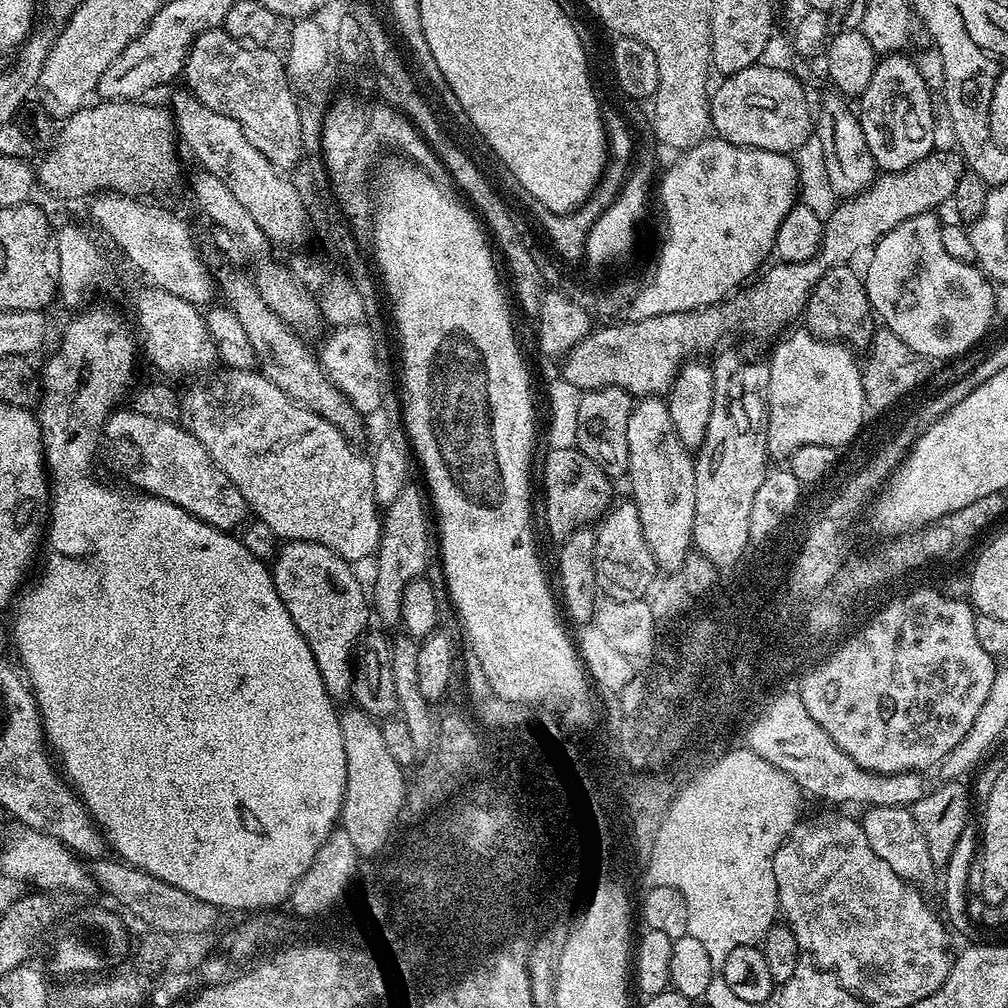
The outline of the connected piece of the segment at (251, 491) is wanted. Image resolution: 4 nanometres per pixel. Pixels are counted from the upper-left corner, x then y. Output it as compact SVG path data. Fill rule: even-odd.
M259 370L249 372L229 371L227 375L228 377L224 380L224 389L221 390L220 397L217 400L208 400L208 392L204 388L192 388L188 393L184 392L180 398L182 420L192 436L198 438L198 442L202 442L202 446L222 470L222 474L226 474L226 478L230 478L230 482L242 494L242 498L248 503L251 515L253 517L257 516L274 535L281 536L279 538L281 541L309 540L310 542L318 542L349 562L364 560L368 555L371 557L379 549L380 529L382 527L382 512L377 505L374 494L374 470L372 469L371 459L367 455L364 457L352 445L355 443L349 437L341 434L337 428L330 426L330 422L326 422L326 418L322 418L318 414L306 410L298 402L294 402L286 393L278 390L278 386L274 386L274 382L267 380Z

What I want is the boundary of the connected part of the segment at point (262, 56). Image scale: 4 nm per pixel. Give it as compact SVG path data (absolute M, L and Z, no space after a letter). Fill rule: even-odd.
M223 30L204 32L193 42L184 62L182 76L188 79L187 91L198 97L210 110L234 118L234 122L242 126L248 141L262 150L262 154L266 154L276 168L292 170L300 164L306 152L302 111L296 105L297 99L288 83L285 61L280 61L270 49L268 46L249 46Z

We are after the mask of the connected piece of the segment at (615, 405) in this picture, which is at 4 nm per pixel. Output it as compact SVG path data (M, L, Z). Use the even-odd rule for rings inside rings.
M600 388L585 391L578 402L578 434L576 447L590 462L594 462L609 478L627 477L630 462L630 446L626 442L626 426L630 426L630 414L634 397L624 389Z

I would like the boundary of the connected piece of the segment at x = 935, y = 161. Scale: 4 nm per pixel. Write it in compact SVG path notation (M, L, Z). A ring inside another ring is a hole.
M942 148L933 149L930 155L920 159L913 167L906 171L883 173L873 181L871 187L859 195L845 199L840 206L833 210L832 214L823 221L823 238L819 251L815 255L820 257L820 264L830 270L838 265L849 263L858 252L871 249L877 240L885 236L896 226L920 213L933 211L942 202L947 203L957 189L958 181L966 171L966 165L962 155L957 151L948 152Z

